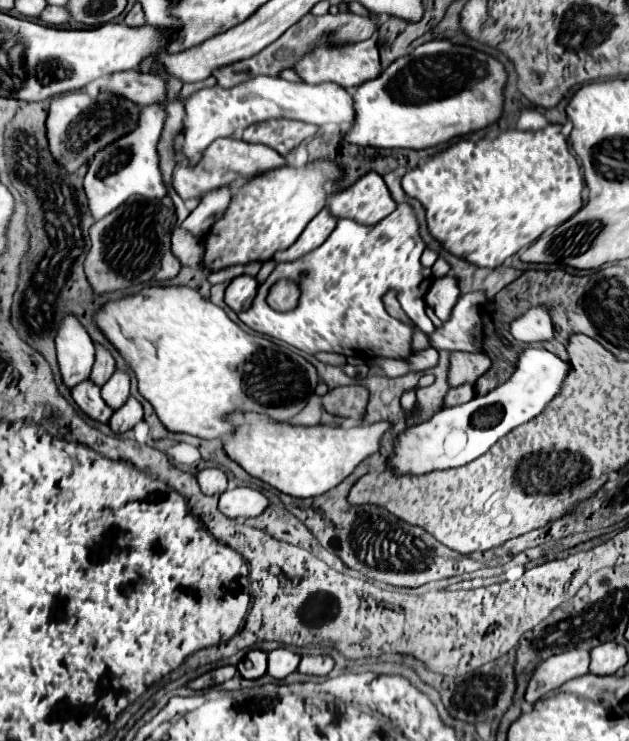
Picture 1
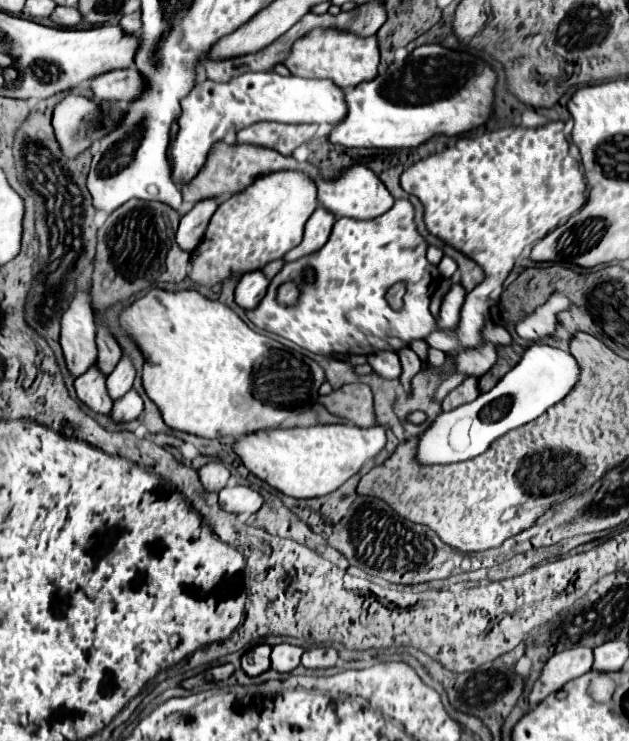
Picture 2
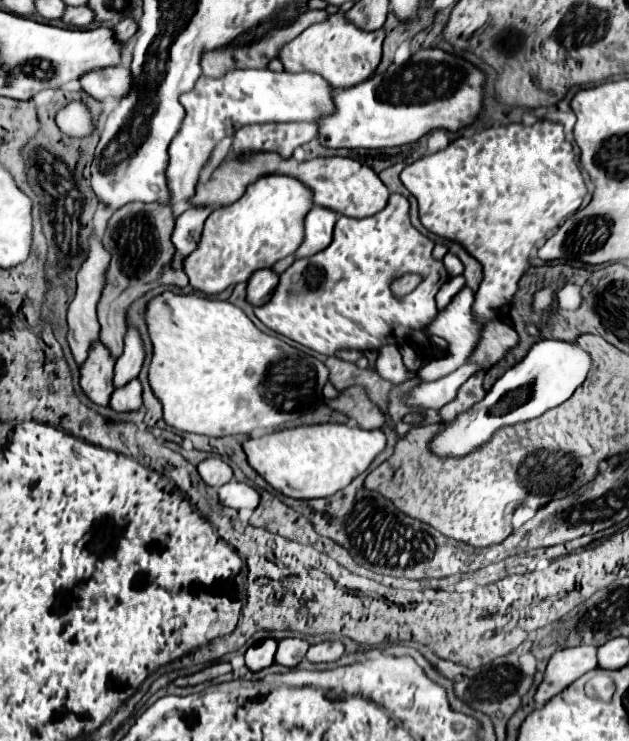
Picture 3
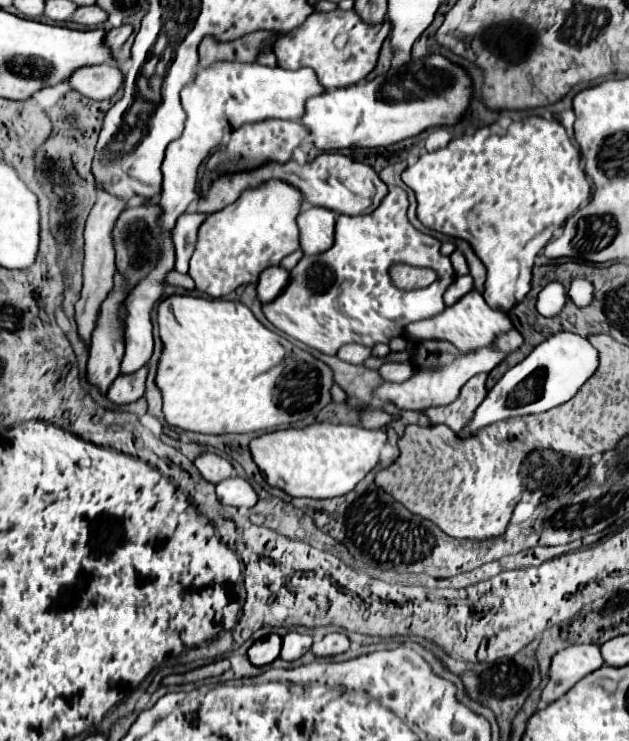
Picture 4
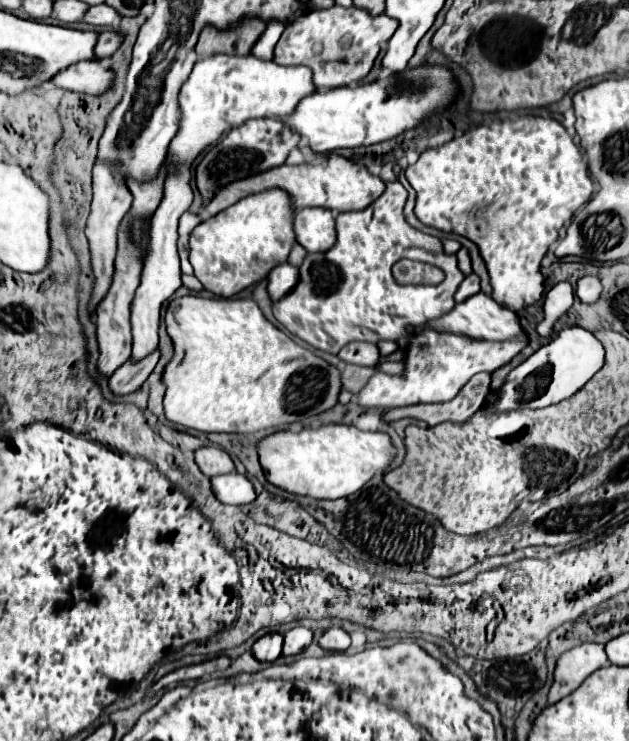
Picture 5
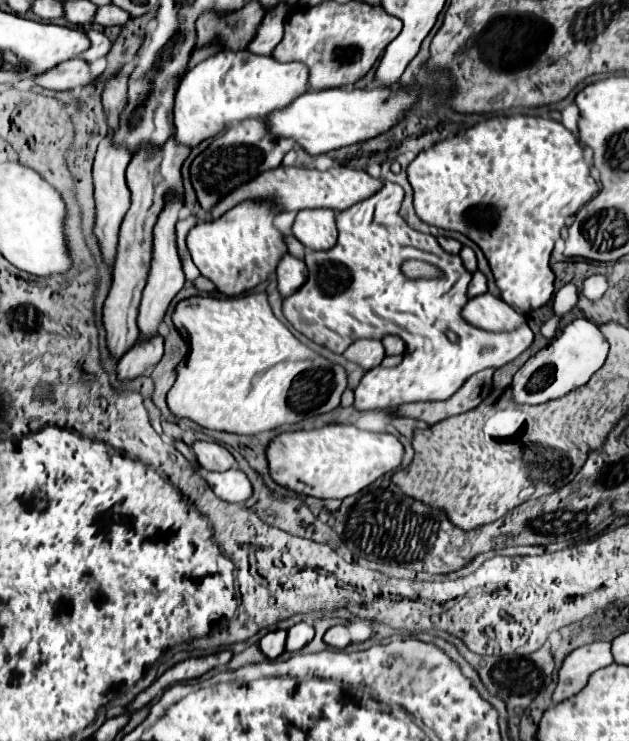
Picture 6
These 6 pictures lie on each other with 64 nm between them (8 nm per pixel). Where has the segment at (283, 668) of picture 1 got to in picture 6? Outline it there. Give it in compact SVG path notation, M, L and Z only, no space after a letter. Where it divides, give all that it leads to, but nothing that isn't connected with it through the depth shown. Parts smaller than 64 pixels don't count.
M300 622L296 626L292 626L288 630L288 638L286 638L286 650L288 652L298 652L302 650L310 640L314 638L314 628L306 622Z

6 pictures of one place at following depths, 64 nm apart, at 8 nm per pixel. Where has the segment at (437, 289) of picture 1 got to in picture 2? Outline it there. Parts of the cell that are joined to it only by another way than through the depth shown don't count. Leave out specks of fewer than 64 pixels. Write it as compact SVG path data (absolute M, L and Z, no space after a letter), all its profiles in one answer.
M452 282L450 290L442 296L440 318L438 318L438 328L440 330L448 330L448 328L454 328L458 324L464 296L466 296L466 290L458 282Z

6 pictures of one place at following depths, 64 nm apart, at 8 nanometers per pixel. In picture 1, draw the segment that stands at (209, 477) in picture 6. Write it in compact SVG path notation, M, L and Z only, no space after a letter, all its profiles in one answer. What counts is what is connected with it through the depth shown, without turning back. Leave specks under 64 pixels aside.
M232 488L220 496L218 510L228 518L254 518L264 512L268 498L252 488Z

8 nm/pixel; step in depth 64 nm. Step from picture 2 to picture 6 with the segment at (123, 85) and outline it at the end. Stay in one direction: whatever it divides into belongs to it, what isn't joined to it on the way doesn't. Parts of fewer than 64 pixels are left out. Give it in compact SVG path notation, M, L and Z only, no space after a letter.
M72 58L68 62L58 64L46 74L40 74L34 78L38 86L46 90L76 90L82 86L96 84L96 76L90 72L90 64L82 58Z

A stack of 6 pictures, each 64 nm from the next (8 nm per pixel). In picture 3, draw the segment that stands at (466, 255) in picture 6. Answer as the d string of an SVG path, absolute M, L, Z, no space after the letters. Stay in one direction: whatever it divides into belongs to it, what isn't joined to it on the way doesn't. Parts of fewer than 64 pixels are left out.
M450 252L442 258L442 262L444 262L444 268L446 268L446 272L448 272L450 276L460 276L460 274L464 272L462 262L460 262L454 254L450 254Z

